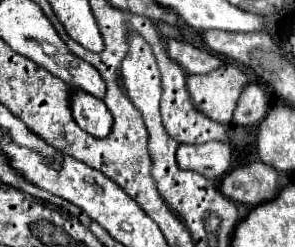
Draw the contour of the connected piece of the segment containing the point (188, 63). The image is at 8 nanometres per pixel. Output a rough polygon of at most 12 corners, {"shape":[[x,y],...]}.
{"shape":[[175,39],[167,53],[185,73],[209,73],[217,55]]}

